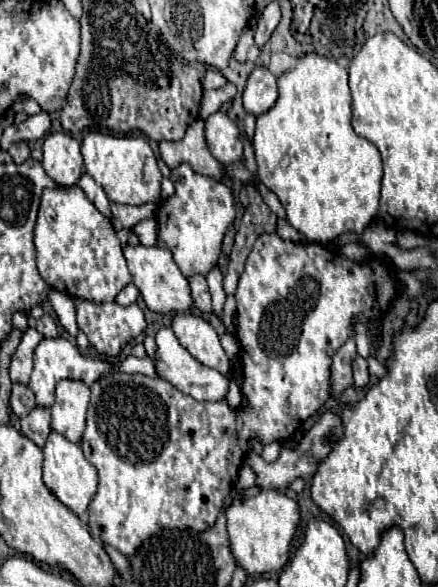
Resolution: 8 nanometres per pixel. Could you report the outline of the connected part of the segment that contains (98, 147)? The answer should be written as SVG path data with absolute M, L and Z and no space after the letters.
M91 132L81 144L81 154L85 160L87 174L105 190L111 202L141 206L159 200L161 172L151 146L141 135L118 137Z

